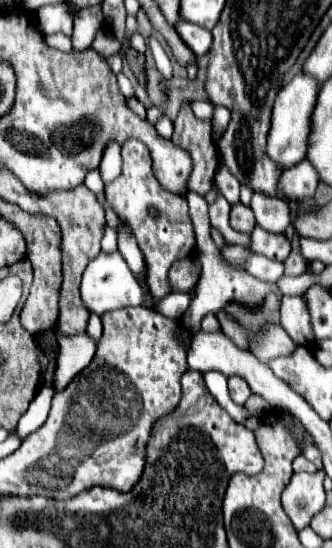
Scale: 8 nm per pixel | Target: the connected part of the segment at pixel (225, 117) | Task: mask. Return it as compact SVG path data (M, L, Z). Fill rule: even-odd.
M215 106L214 115L212 118L213 131L215 129L216 133L222 133L222 130L225 130L230 122L231 113L230 111L222 106Z

